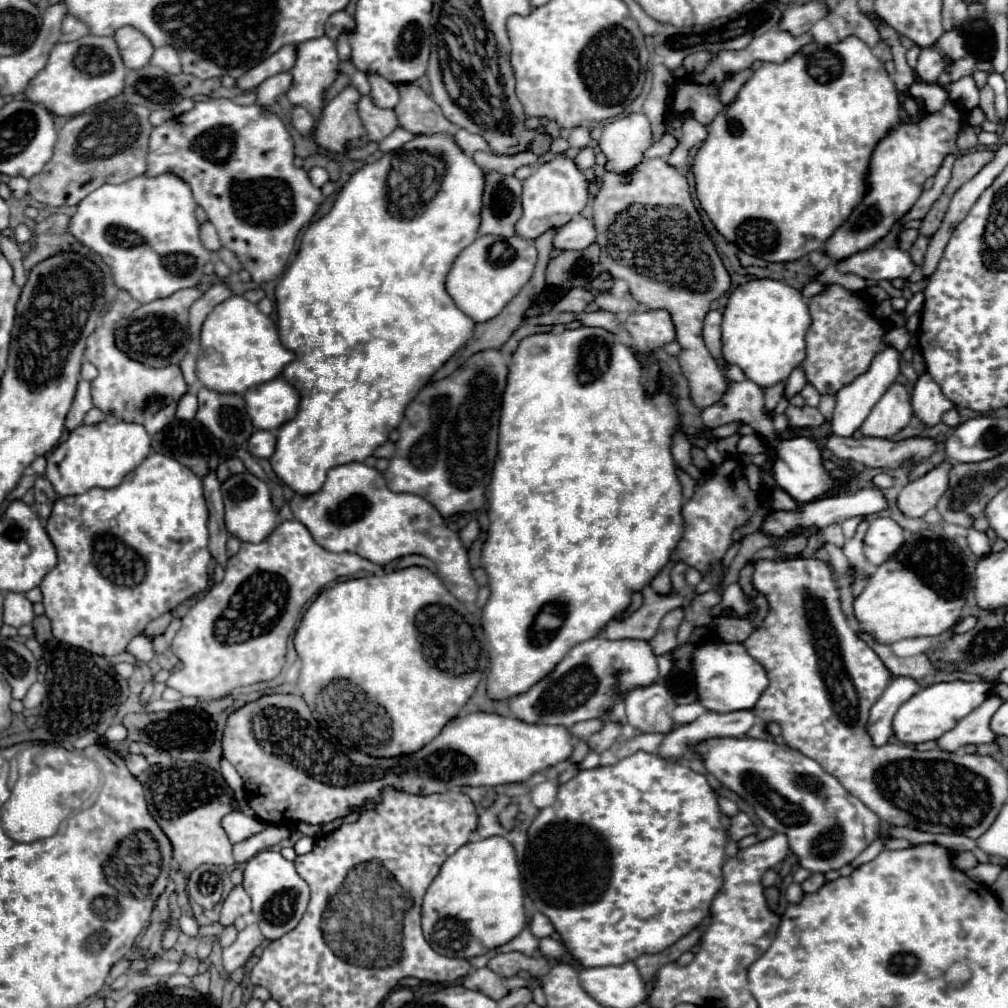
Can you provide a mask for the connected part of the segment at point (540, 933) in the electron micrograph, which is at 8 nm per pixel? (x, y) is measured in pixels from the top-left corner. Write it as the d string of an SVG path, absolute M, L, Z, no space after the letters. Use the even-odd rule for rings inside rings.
M534 913L532 921L530 921L530 931L534 937L542 939L542 937L550 937L554 933L554 927L548 917L544 917L542 913Z

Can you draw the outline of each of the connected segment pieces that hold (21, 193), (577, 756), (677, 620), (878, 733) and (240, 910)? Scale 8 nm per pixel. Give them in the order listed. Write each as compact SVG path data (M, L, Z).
M12 177L8 187L12 191L12 197L16 197L16 199L24 199L28 193L28 181L24 177Z
M580 739L580 741L576 741L574 743L574 751L572 751L572 755L570 755L570 763L580 763L586 755L588 755L588 751L590 751L590 747L588 747L588 743L584 741L584 739Z
M674 609L674 611L664 615L664 619L660 621L658 633L648 641L650 647L654 649L654 655L660 657L660 655L666 655L666 653L670 653L672 649L678 647L676 629L682 623L682 619L684 619L684 611L682 609Z
M896 677L886 687L882 697L870 709L870 721L866 727L874 745L886 745L892 739L892 717L914 693L918 693L918 683L910 677Z
M236 885L230 895L226 897L226 901L222 903L222 915L220 915L220 923L222 925L230 925L234 923L236 917L244 915L250 911L250 897L244 891L242 885Z

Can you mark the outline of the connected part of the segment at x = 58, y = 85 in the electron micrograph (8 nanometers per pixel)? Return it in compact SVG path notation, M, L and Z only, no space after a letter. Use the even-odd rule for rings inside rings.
M86 35L72 43L56 43L50 51L46 67L28 83L24 95L28 101L46 105L50 113L60 117L74 117L86 109L104 103L124 89L126 67L120 59L116 41L112 37Z

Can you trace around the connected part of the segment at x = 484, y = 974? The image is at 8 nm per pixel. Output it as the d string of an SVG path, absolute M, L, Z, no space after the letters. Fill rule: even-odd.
M482 967L482 969L472 971L462 981L462 985L466 989L474 989L474 991L480 991L480 993L486 993L486 995L498 999L498 997L506 997L506 993L512 993L514 989L526 987L526 979L522 979L522 977L498 977L492 969Z

